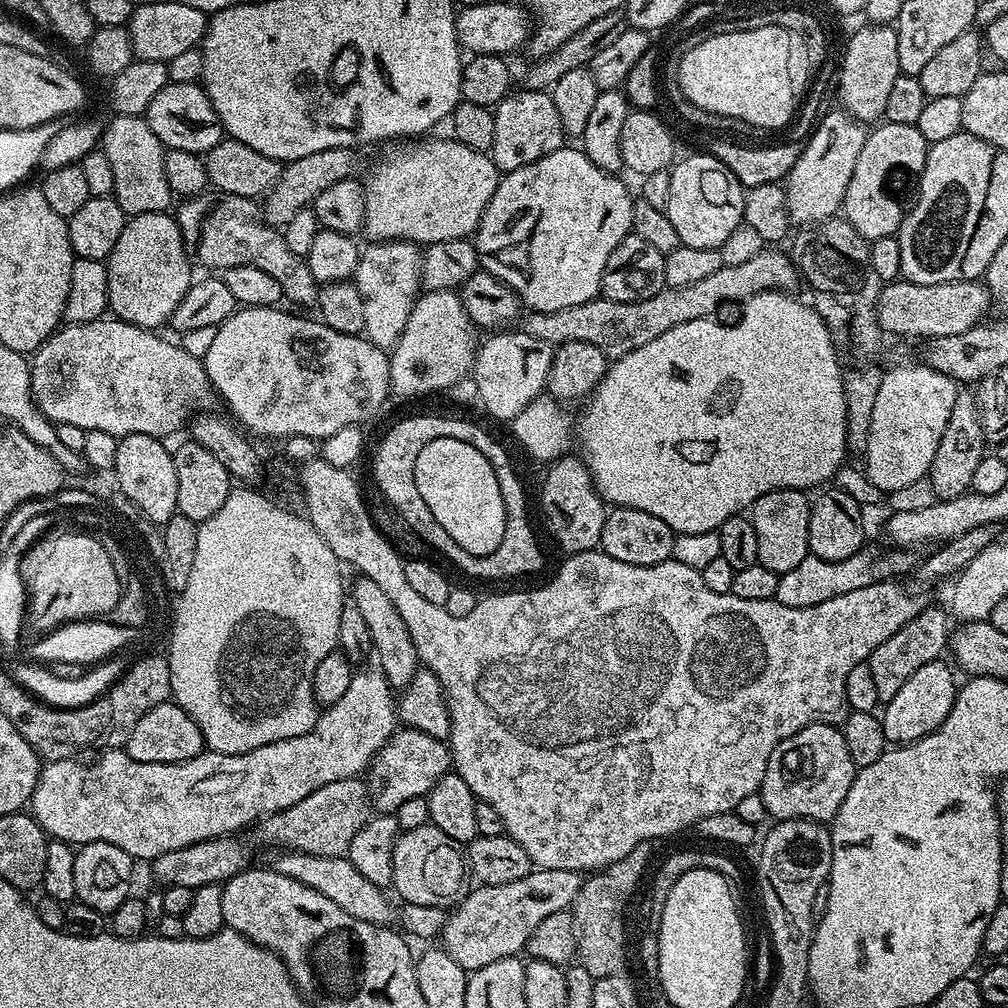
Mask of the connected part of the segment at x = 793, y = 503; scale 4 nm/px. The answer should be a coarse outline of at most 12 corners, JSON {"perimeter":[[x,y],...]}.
{"perimeter":[[779,488],[750,509],[758,563],[794,570],[808,550],[810,500]]}

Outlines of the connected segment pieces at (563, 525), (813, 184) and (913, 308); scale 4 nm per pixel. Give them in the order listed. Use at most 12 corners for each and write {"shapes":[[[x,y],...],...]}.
{"shapes":[[[577,455],[551,461],[540,488],[564,554],[593,551],[609,509]],[[821,115],[784,184],[800,226],[841,211],[865,125]],[[980,280],[881,287],[876,317],[896,336],[966,334],[993,293]]]}

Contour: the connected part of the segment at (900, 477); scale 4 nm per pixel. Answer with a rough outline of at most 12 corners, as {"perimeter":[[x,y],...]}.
{"perimeter":[[889,367],[862,454],[882,494],[927,477],[957,381]]}

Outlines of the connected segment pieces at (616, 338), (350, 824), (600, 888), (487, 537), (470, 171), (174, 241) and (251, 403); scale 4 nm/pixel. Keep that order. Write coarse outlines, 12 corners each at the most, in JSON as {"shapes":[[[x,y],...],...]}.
{"shapes":[[[787,251],[759,252],[642,302],[529,311],[522,332],[588,341],[609,361],[731,300],[792,290]],[[363,779],[330,782],[255,825],[256,840],[343,856],[370,818]],[[651,843],[589,875],[570,913],[597,978],[624,968],[625,912]],[[440,437],[418,453],[418,494],[462,550],[496,548],[492,464]],[[397,138],[363,177],[369,241],[475,233],[502,174],[454,138]],[[175,215],[131,217],[106,263],[111,315],[167,325],[194,283]],[[240,306],[202,358],[253,437],[323,442],[390,396],[389,353]]]}

